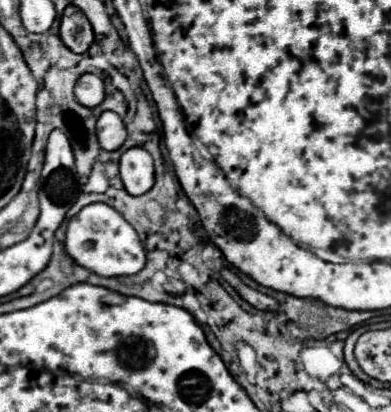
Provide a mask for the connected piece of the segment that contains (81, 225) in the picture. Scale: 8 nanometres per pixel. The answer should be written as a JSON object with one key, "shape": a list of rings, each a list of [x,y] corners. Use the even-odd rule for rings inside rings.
{"shape":[[[105,203],[87,205],[69,221],[65,249],[77,265],[103,277],[135,275],[145,267],[145,249],[137,231],[113,207]]]}

